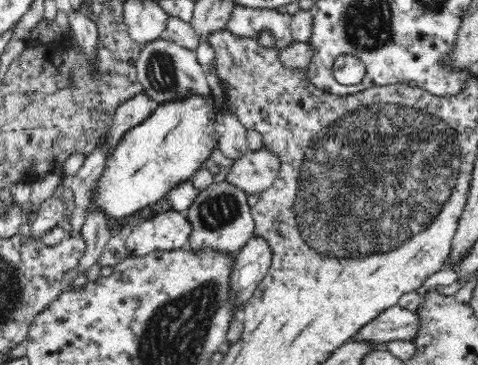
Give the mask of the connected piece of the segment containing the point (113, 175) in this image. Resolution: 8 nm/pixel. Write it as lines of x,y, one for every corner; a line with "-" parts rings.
191,92
189,96
161,102
158,107
141,124
129,128
117,142
105,162
103,174
95,184
95,190
91,190
91,206
87,208
89,213
105,213
108,219
125,219
135,215
136,212
156,204
164,202
168,192
178,186
179,183
189,181
193,173
201,169
203,163
211,158
211,154
217,152
218,142
215,134
221,129
220,119
229,108
229,94
220,98
201,96

